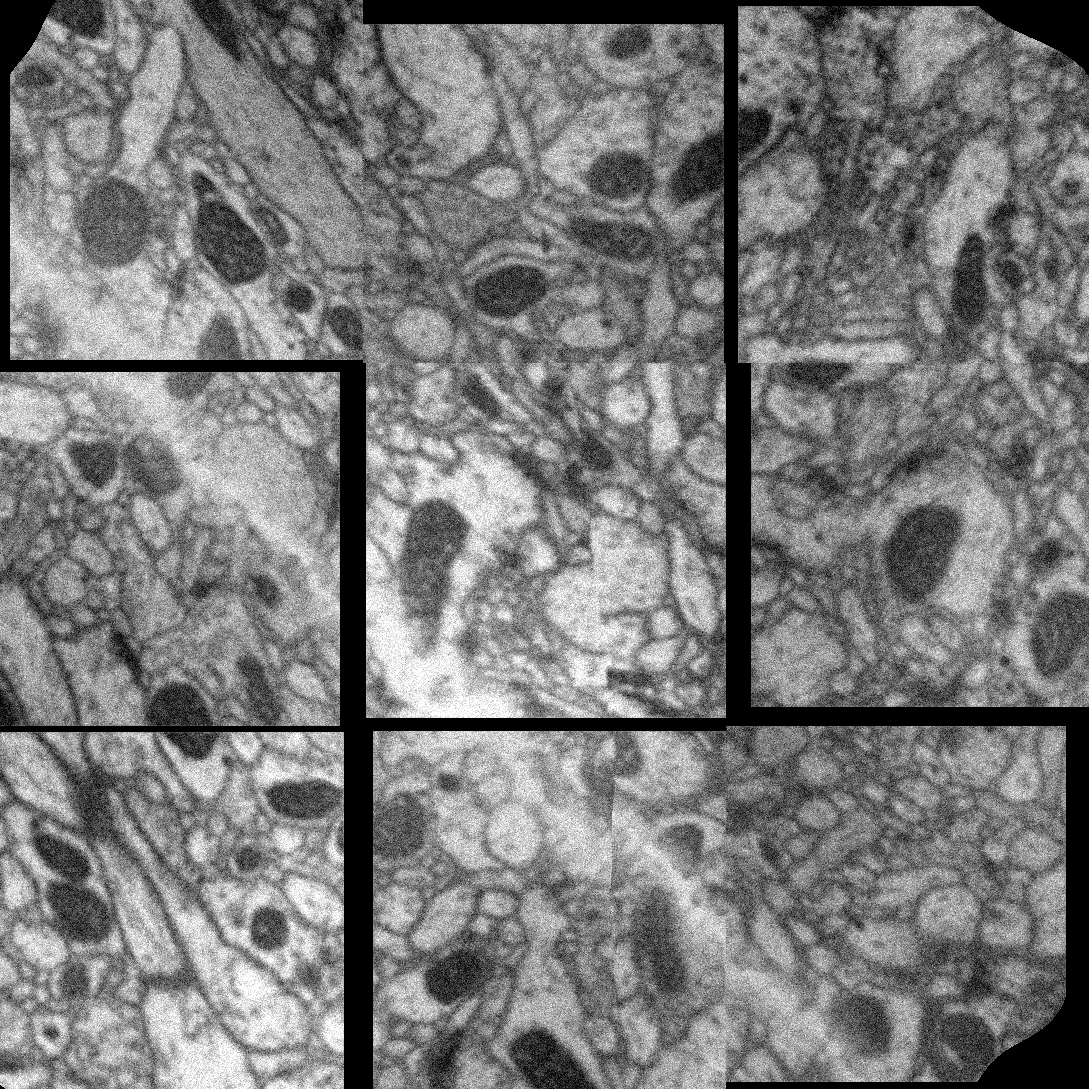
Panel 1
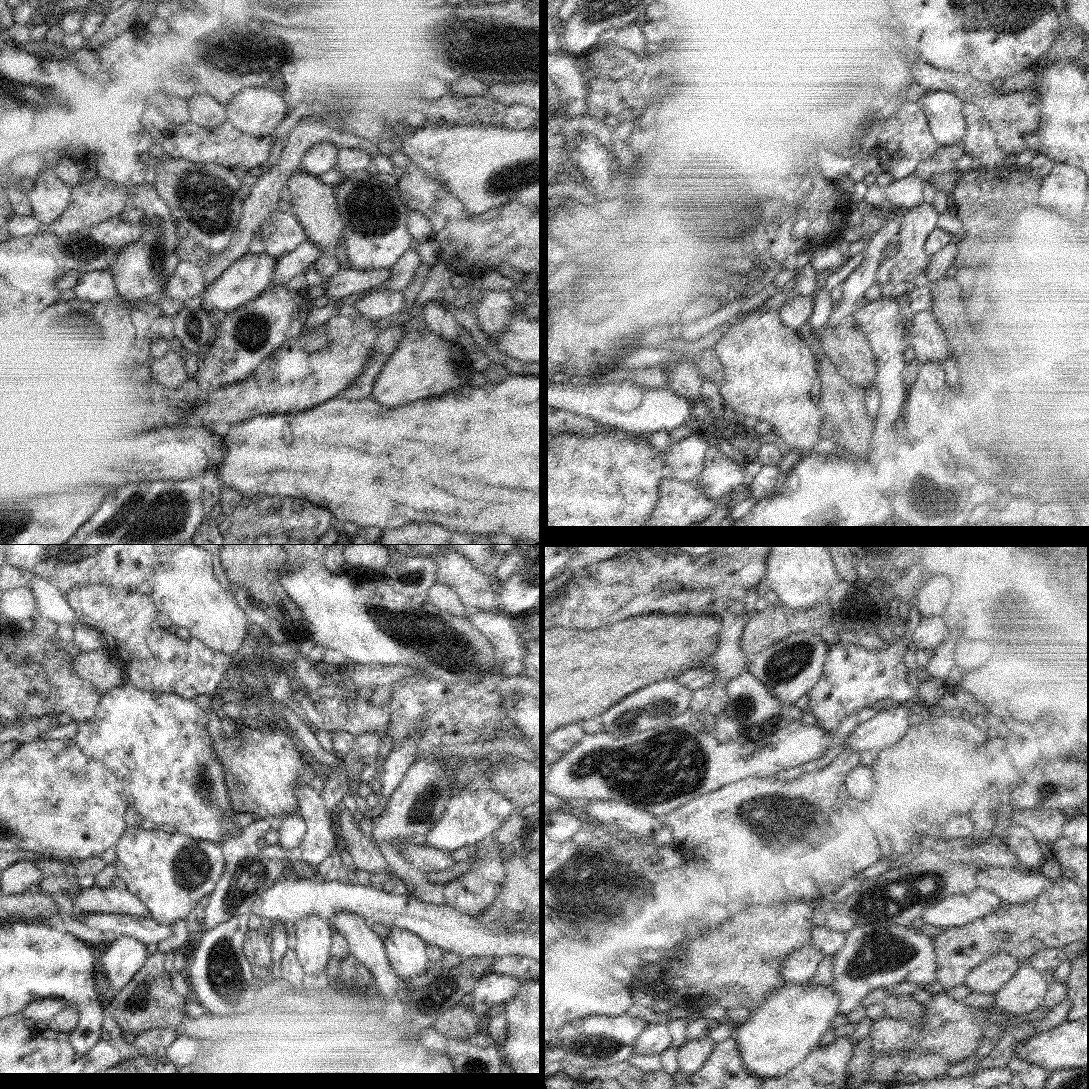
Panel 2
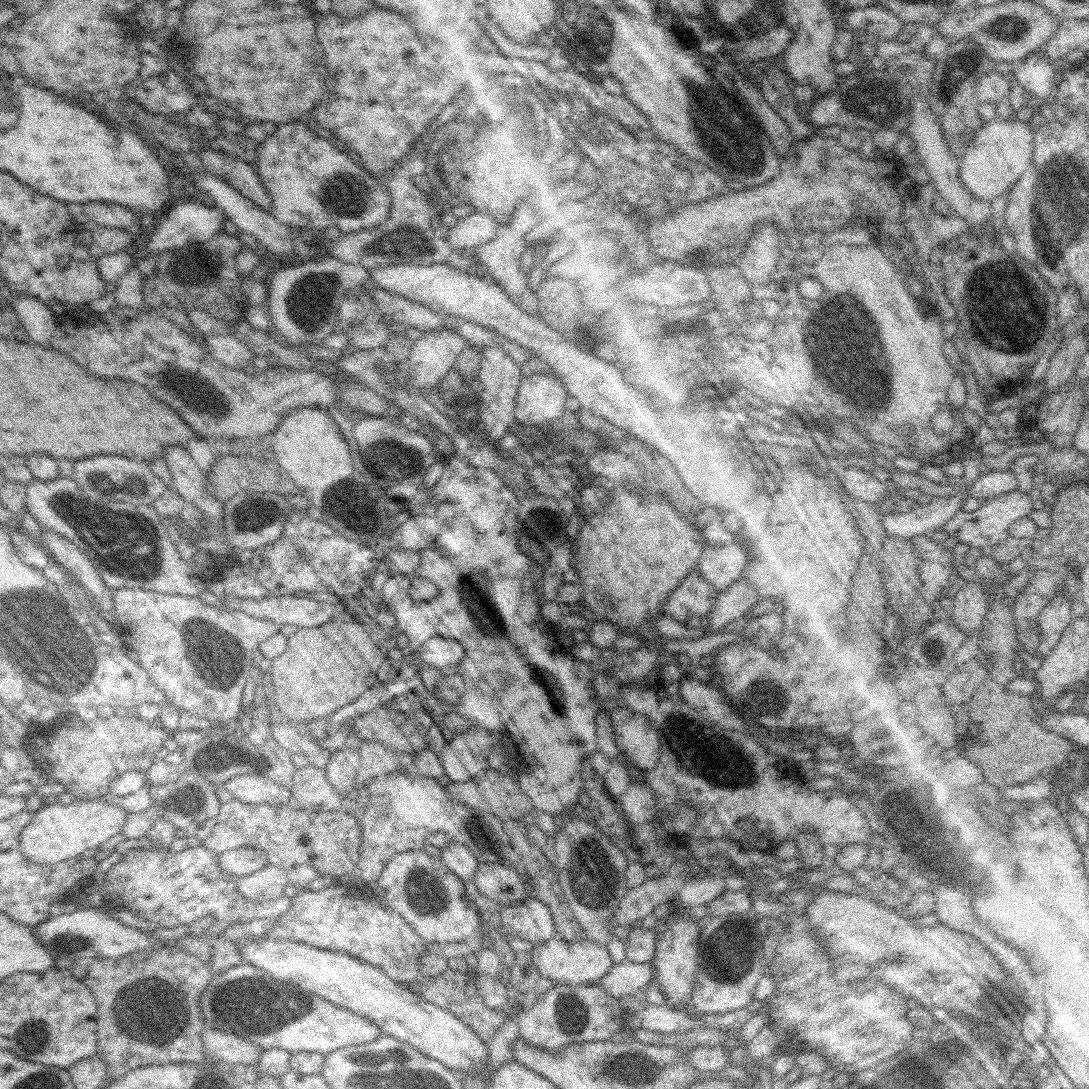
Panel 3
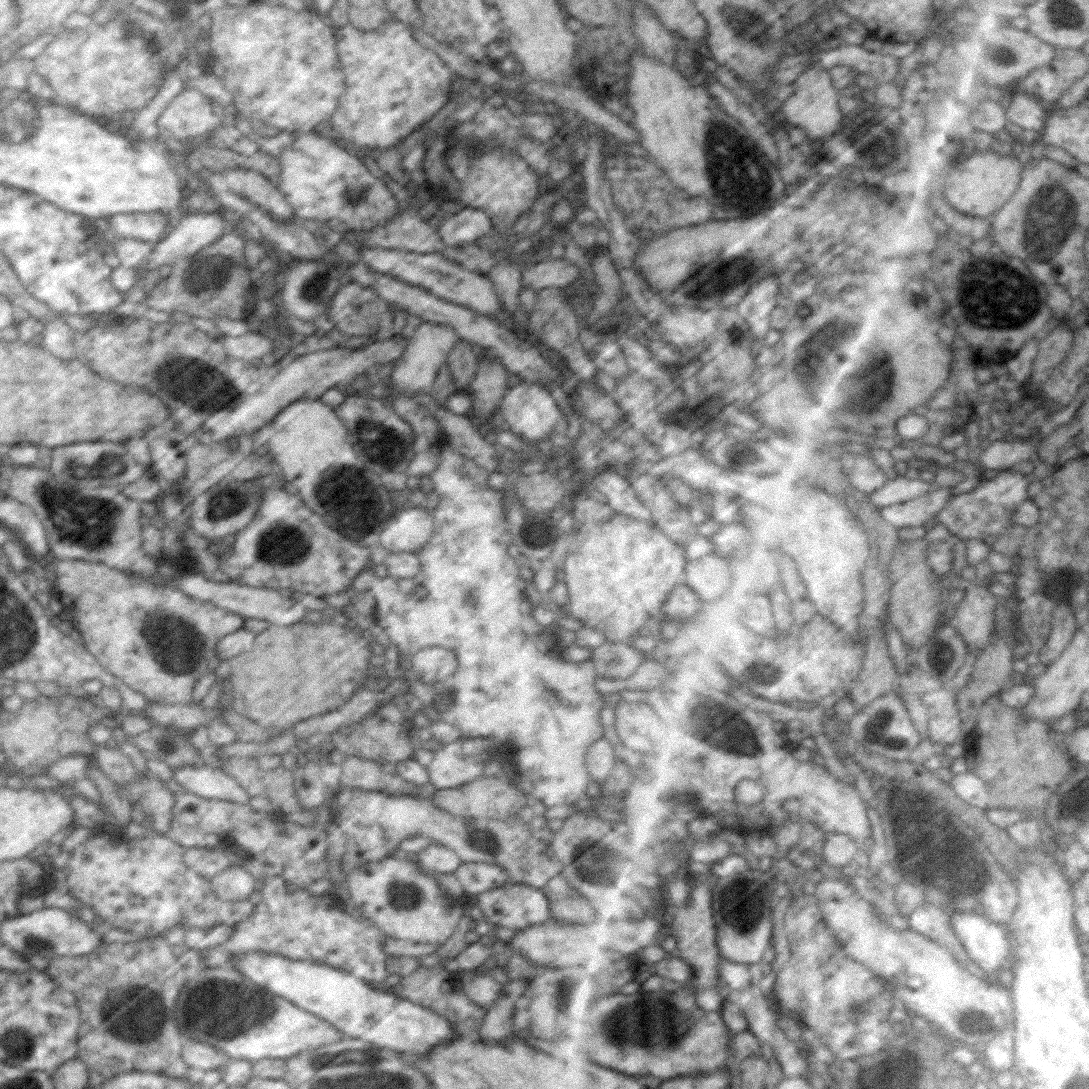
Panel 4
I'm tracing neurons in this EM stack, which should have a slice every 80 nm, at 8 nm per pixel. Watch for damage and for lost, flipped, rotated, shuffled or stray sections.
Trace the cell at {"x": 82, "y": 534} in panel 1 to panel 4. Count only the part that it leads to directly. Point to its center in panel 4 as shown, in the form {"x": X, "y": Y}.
{"x": 206, "y": 862}

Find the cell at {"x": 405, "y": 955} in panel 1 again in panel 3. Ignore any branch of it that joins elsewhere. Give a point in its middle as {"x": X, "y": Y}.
{"x": 619, "y": 981}

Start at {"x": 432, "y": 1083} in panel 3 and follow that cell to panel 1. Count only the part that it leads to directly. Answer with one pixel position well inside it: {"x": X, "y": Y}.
{"x": 71, "y": 888}

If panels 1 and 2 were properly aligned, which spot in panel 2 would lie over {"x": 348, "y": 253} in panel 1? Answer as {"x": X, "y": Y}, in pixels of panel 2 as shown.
{"x": 705, "y": 634}

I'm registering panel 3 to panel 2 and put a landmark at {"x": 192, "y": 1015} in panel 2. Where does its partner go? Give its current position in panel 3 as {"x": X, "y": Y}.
{"x": 251, "y": 321}

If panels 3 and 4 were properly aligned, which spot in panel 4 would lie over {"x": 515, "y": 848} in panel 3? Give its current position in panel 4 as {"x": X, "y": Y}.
{"x": 509, "y": 841}

